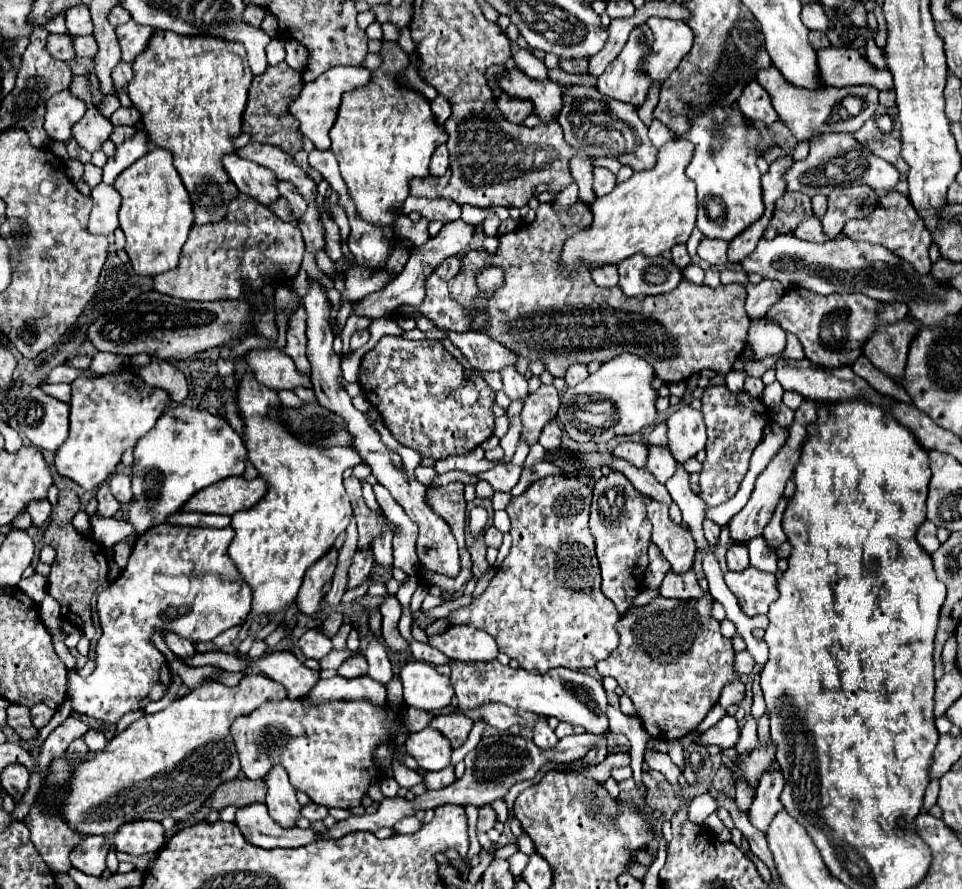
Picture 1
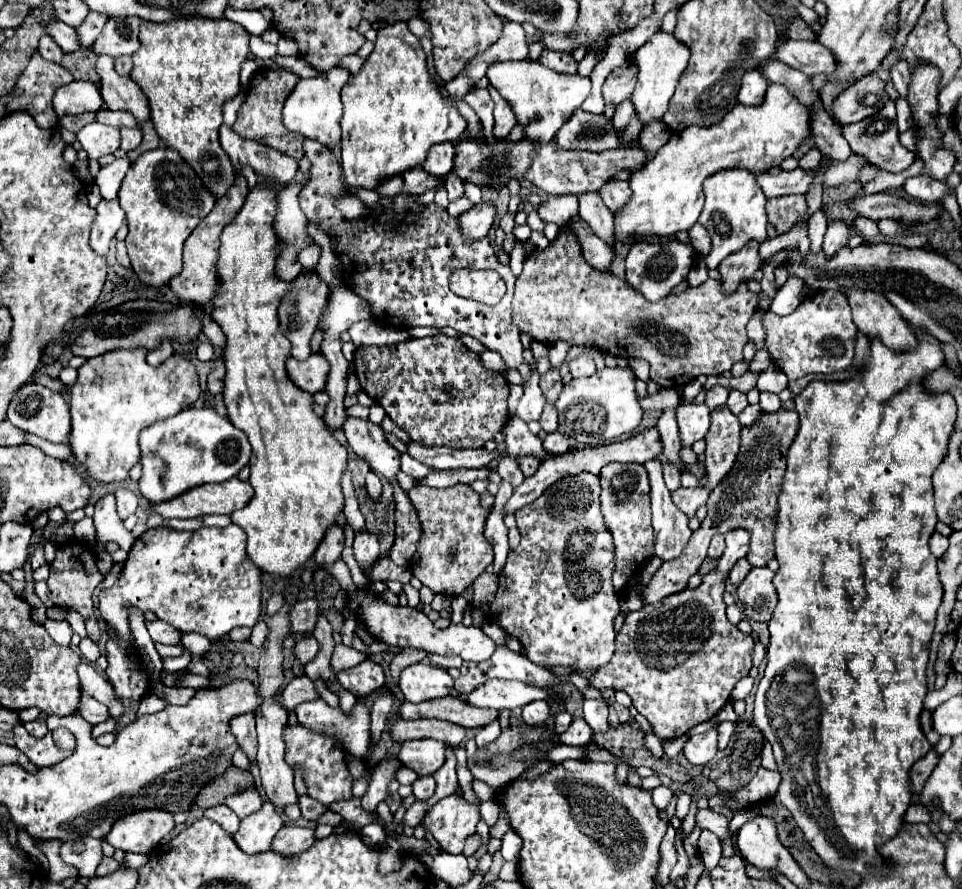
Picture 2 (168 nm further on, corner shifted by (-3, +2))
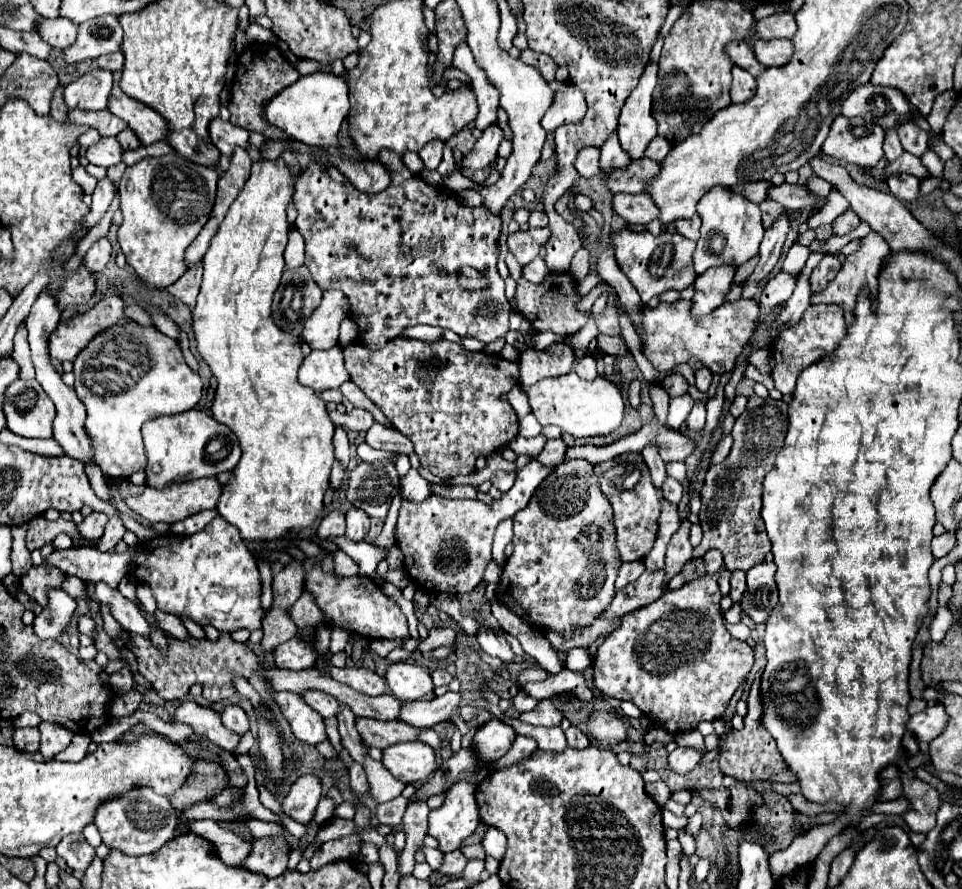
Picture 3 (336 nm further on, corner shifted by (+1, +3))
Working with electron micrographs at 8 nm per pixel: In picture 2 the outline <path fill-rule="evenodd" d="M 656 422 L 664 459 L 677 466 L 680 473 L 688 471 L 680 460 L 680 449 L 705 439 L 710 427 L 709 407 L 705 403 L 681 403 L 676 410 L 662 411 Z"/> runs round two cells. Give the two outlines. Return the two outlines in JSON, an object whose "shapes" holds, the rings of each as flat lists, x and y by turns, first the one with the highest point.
{"shapes":[[[681,403,676,409,679,437,684,447,705,439,710,427,710,410,705,404]],[[665,409,656,422,656,428,659,431,663,446,662,455,664,459,677,466,680,473,688,471,688,467,684,465,683,460,680,460,680,449,683,449,684,446,679,437,676,410]]]}

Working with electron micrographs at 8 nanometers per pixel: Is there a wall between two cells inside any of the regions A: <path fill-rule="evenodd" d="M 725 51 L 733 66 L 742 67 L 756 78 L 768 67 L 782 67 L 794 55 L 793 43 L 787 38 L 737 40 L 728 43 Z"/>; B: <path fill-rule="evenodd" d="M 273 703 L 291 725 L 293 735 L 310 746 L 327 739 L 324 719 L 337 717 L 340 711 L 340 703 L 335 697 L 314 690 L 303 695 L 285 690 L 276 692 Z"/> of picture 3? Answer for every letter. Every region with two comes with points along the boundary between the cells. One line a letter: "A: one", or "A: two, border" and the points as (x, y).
A: two, border (751, 41), (752, 53), (767, 67)
B: two, border (302, 695), (302, 698), (323, 719)

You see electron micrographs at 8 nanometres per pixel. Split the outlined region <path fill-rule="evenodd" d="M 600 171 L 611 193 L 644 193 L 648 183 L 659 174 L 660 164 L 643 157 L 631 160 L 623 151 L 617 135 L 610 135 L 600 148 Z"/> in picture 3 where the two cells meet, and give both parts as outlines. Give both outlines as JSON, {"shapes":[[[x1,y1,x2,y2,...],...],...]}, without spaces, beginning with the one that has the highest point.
{"shapes":[[[610,135,603,147,600,148,600,171,608,174,624,169,628,164,631,164,631,159,628,157,628,153,621,148,617,135]],[[643,157,639,160,631,160,624,169,604,174,604,182,611,193,644,193,648,183,653,180,660,171,660,164]]]}

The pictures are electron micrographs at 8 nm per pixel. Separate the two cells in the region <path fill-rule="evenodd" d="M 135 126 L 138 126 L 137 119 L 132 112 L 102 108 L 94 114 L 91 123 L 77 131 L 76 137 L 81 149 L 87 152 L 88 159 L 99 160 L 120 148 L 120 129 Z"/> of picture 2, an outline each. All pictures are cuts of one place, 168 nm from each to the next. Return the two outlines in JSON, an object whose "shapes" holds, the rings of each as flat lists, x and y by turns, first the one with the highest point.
{"shapes":[[[98,109,94,114,94,120,103,125,115,126,120,129,123,129,123,127,133,128,138,126,135,115,132,115,132,112,123,110]],[[94,119,80,128,76,137,90,160,99,160,103,155,115,153,120,148,120,128,103,125]]]}

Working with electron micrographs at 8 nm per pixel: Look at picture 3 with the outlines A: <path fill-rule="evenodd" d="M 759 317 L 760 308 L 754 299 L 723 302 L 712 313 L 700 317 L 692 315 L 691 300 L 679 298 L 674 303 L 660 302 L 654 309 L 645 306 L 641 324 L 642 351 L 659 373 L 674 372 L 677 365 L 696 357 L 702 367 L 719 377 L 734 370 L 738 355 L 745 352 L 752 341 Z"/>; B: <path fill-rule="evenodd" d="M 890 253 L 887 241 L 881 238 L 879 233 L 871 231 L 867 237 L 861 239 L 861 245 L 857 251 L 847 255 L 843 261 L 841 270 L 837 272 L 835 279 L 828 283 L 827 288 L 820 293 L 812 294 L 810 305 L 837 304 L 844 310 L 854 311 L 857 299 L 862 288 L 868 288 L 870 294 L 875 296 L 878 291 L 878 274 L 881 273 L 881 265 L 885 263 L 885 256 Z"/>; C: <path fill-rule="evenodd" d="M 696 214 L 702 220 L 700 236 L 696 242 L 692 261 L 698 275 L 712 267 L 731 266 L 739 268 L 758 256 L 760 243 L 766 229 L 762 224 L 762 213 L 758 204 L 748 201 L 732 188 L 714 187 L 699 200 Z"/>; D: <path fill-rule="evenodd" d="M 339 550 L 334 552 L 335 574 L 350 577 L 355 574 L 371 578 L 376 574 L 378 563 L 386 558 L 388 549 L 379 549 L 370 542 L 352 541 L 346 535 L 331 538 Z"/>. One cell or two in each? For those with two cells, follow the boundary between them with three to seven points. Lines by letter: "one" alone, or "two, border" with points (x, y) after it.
A: one
B: one
C: one
D: two, border (339, 550), (346, 552), (356, 562), (358, 573)

